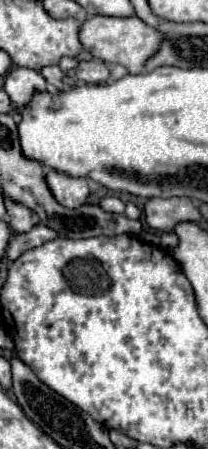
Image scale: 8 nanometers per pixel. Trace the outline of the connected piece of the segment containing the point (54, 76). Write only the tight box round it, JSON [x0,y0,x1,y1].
[41,66,63,90]

